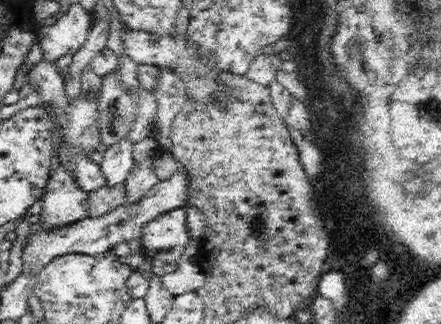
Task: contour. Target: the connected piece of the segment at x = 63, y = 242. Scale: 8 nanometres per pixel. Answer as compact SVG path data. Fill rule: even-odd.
M178 169L169 179L157 183L150 191L147 191L135 201L116 207L104 215L78 220L68 227L48 232L35 227L31 237L27 241L23 254L26 266L32 268L34 274L38 274L53 258L71 252L85 255L99 255L112 250L118 243L140 242L142 230L154 219L172 211L173 209L186 206L186 178L183 169Z

